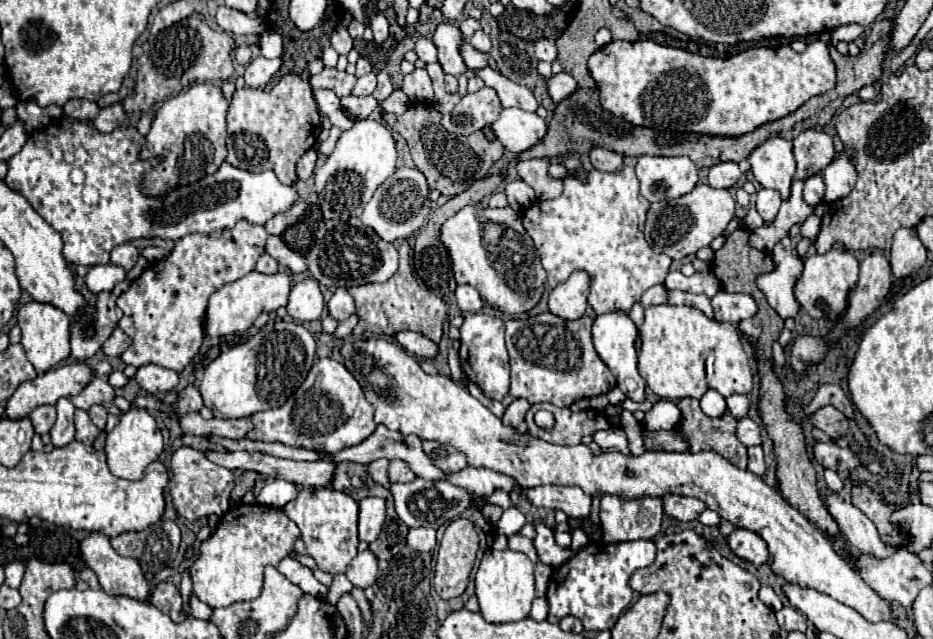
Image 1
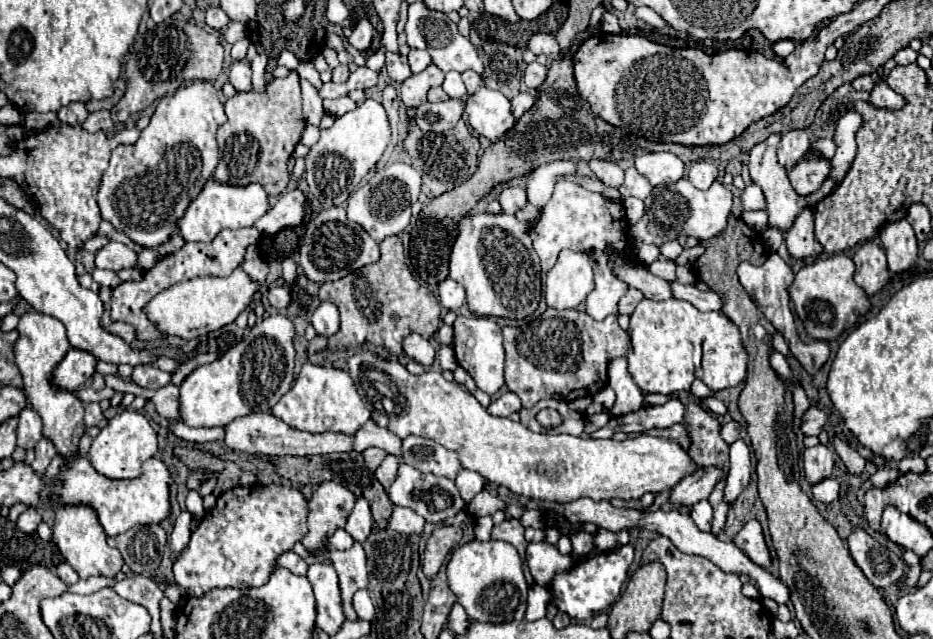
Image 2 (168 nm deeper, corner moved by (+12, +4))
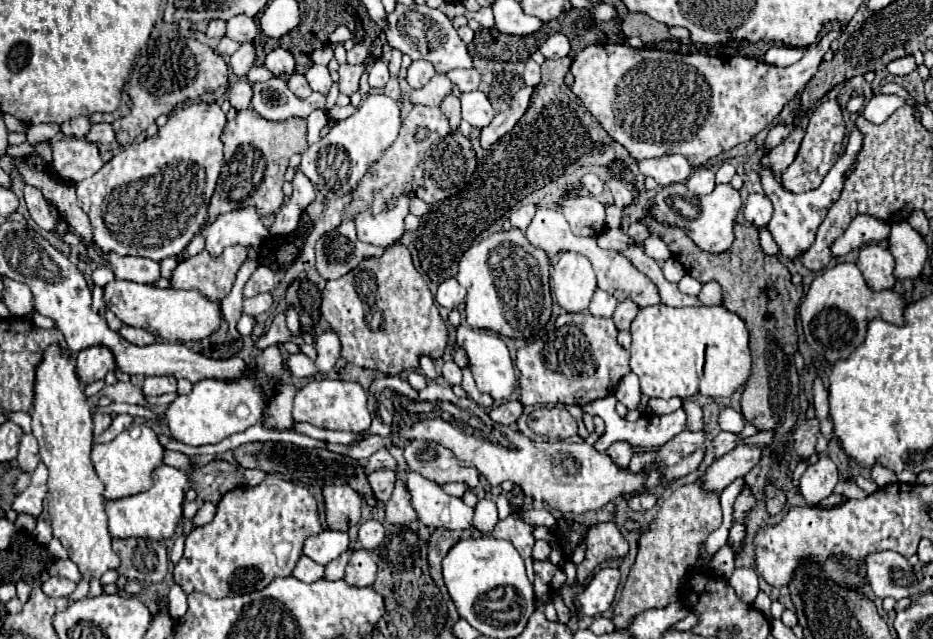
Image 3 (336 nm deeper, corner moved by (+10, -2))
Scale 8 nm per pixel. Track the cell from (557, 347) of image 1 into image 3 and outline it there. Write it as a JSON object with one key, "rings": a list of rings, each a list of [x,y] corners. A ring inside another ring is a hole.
{"rings":[[[560,314],[554,320],[554,336],[552,330],[534,342],[524,344],[516,352],[516,368],[520,370],[520,402],[524,406],[536,406],[536,404],[588,404],[592,400],[604,398],[610,392],[614,392],[616,384],[624,374],[630,372],[628,360],[630,354],[616,342],[618,330],[614,322],[608,318],[596,318],[592,314]],[[560,366],[570,372],[562,374]],[[574,372],[574,374],[572,374]]]}

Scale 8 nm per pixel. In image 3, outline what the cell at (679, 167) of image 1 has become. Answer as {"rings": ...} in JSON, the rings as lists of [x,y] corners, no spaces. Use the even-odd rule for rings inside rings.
{"rings":[[[668,154],[660,158],[650,158],[638,162],[640,172],[644,176],[654,178],[660,186],[670,186],[676,182],[684,182],[692,174],[692,166],[684,156],[678,154]]]}

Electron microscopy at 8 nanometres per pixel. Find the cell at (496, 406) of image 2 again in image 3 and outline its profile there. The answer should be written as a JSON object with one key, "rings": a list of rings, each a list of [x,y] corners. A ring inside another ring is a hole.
{"rings":[[[518,400],[512,402],[504,402],[498,408],[490,410],[490,418],[498,424],[514,424],[522,414],[522,404]]]}

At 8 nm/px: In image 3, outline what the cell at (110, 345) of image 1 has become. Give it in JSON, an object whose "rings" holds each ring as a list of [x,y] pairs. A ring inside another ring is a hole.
{"rings":[[[126,324],[118,330],[118,334],[120,334],[122,338],[126,338],[130,344],[136,344],[136,346],[146,346],[146,344],[156,342],[156,336],[154,336],[154,334],[150,334],[150,332],[146,332],[146,330],[142,330],[142,328],[126,326]]]}

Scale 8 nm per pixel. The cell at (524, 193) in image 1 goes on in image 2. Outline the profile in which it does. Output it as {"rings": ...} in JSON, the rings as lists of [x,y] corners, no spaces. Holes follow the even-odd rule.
{"rings":[[[504,186],[502,194],[500,194],[500,206],[502,206],[502,210],[504,210],[506,214],[516,214],[516,212],[522,210],[526,204],[528,204],[526,190]]]}

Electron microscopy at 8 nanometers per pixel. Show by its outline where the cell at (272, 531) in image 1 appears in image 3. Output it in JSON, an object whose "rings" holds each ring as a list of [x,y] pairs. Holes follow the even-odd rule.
{"rings":[[[268,476],[260,486],[240,486],[218,502],[218,512],[214,520],[202,528],[194,528],[184,546],[184,556],[174,566],[174,582],[182,586],[186,594],[204,592],[212,598],[236,596],[254,590],[262,590],[274,578],[286,578],[292,574],[294,564],[302,556],[302,544],[308,536],[322,532],[318,520],[318,508],[314,496],[298,484],[286,482],[276,476]]]}

